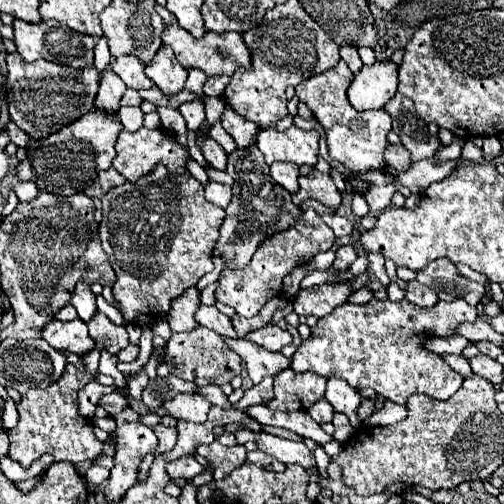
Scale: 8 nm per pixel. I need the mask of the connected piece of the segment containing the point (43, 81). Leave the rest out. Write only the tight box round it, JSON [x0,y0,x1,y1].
[8,54,98,140]

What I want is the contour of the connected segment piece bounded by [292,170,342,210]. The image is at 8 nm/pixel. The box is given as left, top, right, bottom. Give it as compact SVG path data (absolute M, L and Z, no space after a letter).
M314 170L308 176L300 176L300 190L296 194L292 194L292 202L296 206L300 206L302 202L306 202L310 198L314 198L314 200L322 202L324 206L330 206L336 210L340 206L342 194L334 186L330 174L322 174L322 172Z

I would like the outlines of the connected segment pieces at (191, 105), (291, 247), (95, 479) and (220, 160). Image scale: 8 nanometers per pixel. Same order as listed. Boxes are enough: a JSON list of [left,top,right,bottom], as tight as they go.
[[180,100,204,130],[216,210,336,318],[85,464,110,485],[198,138,228,170]]

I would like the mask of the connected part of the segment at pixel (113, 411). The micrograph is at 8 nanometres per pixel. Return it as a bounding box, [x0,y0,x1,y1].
[100,390,130,418]

